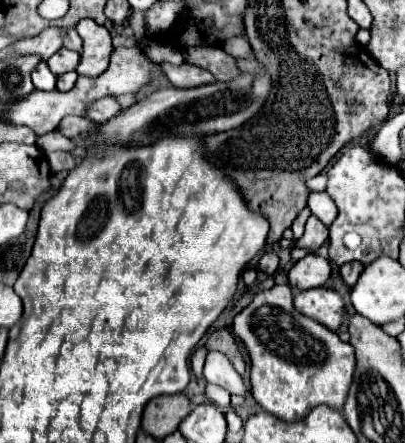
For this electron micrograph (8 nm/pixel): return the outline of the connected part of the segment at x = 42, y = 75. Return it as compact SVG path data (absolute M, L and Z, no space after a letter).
M41 61L37 65L37 69L33 71L33 85L37 89L41 89L41 91L53 91L55 89L55 81L57 81L57 77L47 69L47 63Z

